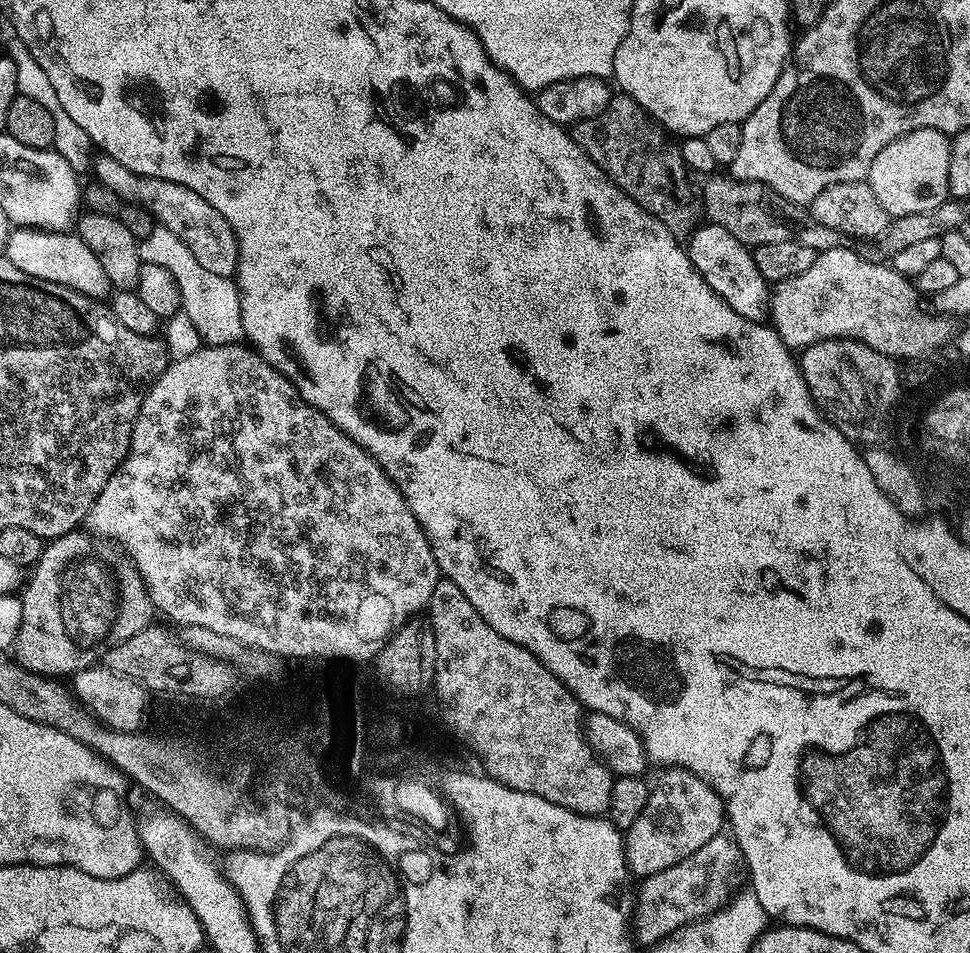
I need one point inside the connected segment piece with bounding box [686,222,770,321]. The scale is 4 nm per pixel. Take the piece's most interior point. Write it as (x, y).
(727, 265)

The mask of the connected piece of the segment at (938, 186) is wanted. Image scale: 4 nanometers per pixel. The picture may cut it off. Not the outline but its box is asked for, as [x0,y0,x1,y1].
[866,128,952,218]

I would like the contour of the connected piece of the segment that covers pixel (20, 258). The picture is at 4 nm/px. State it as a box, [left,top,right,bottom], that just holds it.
[2,226,113,301]

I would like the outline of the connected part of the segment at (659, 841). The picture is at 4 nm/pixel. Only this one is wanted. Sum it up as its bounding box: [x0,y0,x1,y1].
[624,766,726,878]

